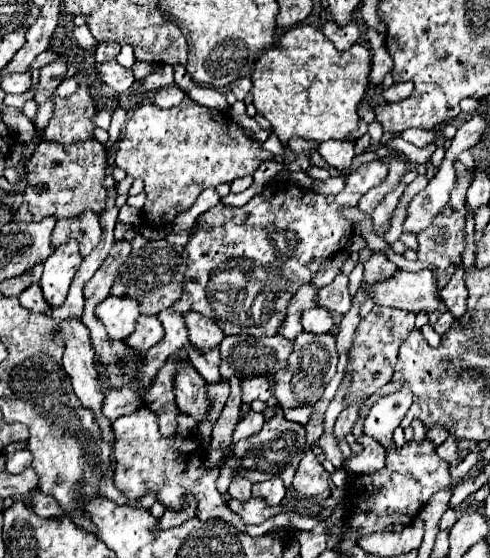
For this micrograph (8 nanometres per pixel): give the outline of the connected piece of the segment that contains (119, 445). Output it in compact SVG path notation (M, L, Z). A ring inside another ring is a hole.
M142 407L132 415L118 417L114 421L114 451L116 467L122 473L122 493L128 499L136 499L146 493L154 493L156 499L168 509L182 509L184 497L192 495L196 499L196 517L208 521L210 517L222 519L240 531L245 532L246 525L236 513L222 503L222 495L216 491L218 467L206 469L202 465L204 447L196 437L162 437L158 431L158 419L150 409Z

